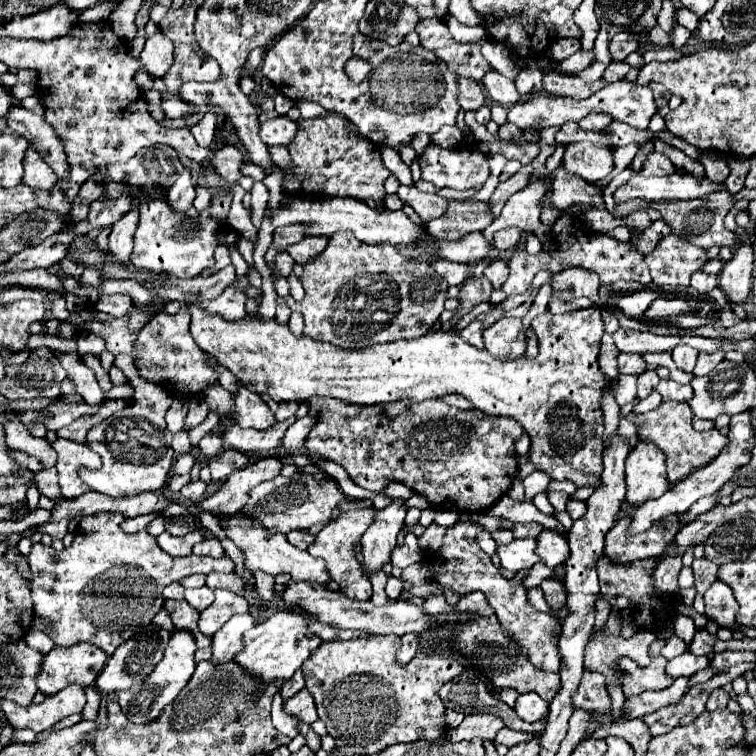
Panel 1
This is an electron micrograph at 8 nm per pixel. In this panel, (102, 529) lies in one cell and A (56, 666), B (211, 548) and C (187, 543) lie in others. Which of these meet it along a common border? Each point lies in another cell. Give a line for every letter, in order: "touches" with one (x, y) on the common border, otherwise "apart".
A: touches (83, 642)
B: touches (208, 555)
C: touches (167, 552)

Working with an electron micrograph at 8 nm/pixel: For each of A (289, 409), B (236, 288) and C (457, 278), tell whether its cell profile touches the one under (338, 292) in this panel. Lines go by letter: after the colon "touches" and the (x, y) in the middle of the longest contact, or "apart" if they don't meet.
A: apart
B: apart
C: touches (440, 275)

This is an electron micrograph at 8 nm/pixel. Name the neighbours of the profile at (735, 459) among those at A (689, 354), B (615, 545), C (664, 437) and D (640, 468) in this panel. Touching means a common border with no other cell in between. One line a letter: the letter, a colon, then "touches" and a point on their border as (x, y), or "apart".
A: apart
B: touches (647, 528)
C: touches (705, 464)
D: touches (654, 498)

